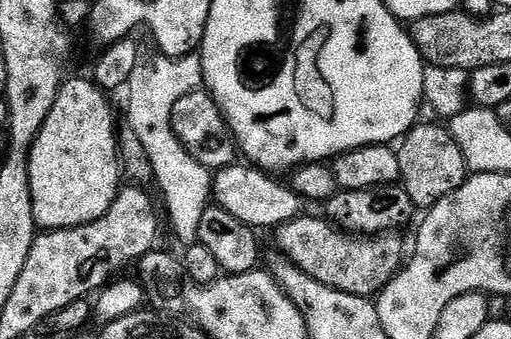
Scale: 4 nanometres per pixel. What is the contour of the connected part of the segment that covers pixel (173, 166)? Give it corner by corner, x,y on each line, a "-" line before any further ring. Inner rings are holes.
154,54
151,60
143,59
132,70
128,85
130,97
126,100
126,120
129,131
140,138
153,166
154,182
162,194
168,220
182,242
197,239
200,220
208,207
213,189
209,169
196,162
187,152
172,130
172,106
184,98
184,94
197,92
203,87
202,61
197,55
174,59

